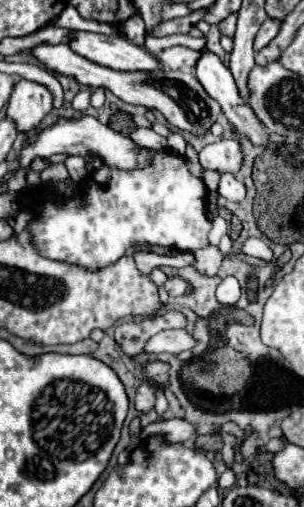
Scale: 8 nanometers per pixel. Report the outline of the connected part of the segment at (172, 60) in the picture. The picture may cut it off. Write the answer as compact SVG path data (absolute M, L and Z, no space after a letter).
M172 46L172 48L164 50L158 58L160 58L160 62L164 62L166 68L180 70L180 68L186 68L186 66L188 68L196 66L200 56L202 56L202 50L192 50L192 48L186 48L186 46Z

